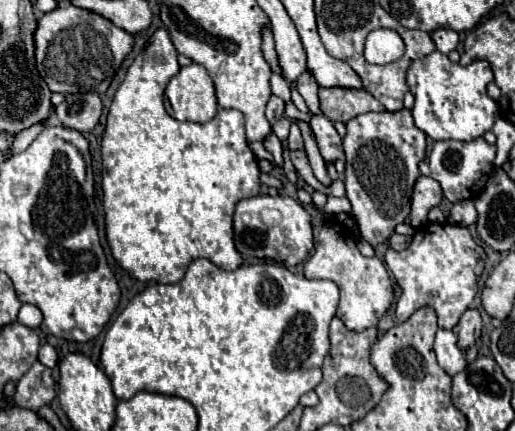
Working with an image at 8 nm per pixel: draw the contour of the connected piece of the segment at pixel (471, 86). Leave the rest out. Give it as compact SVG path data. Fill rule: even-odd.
M432 52L420 60L414 60L406 72L406 84L414 94L414 124L426 136L434 140L474 140L484 136L498 118L498 104L486 94L488 82L494 80L490 64L486 60L474 60L474 64L460 66L448 60L442 52Z

